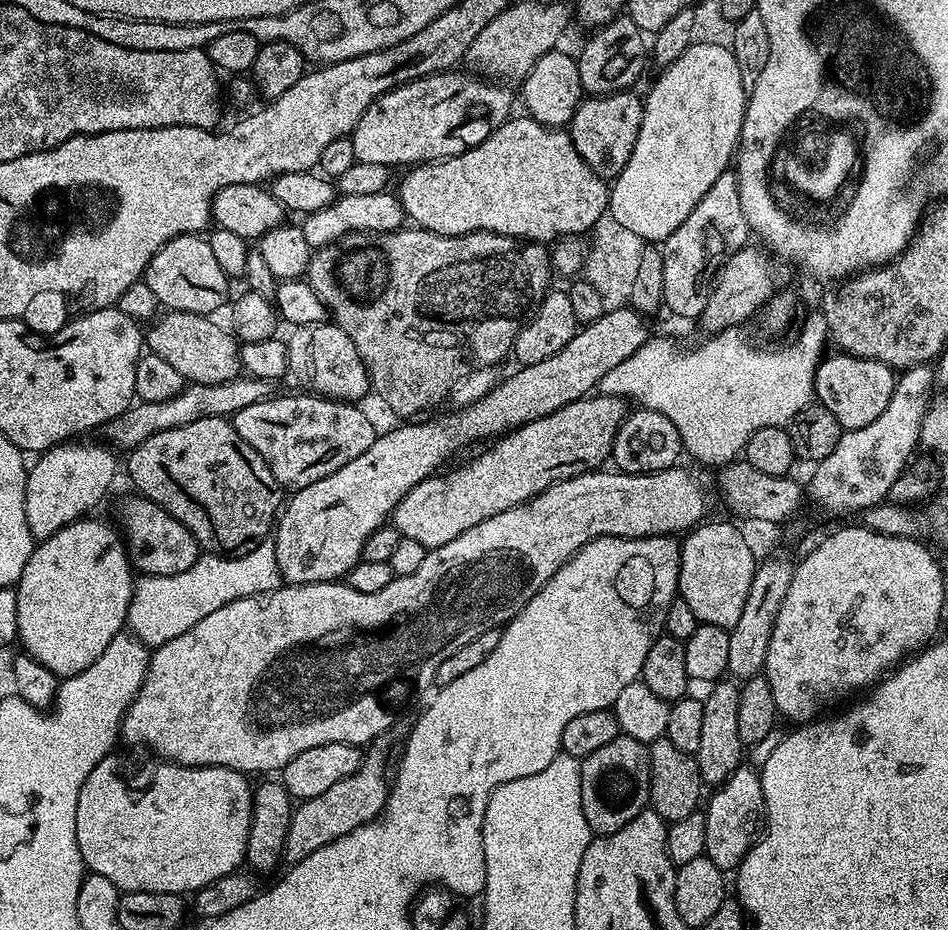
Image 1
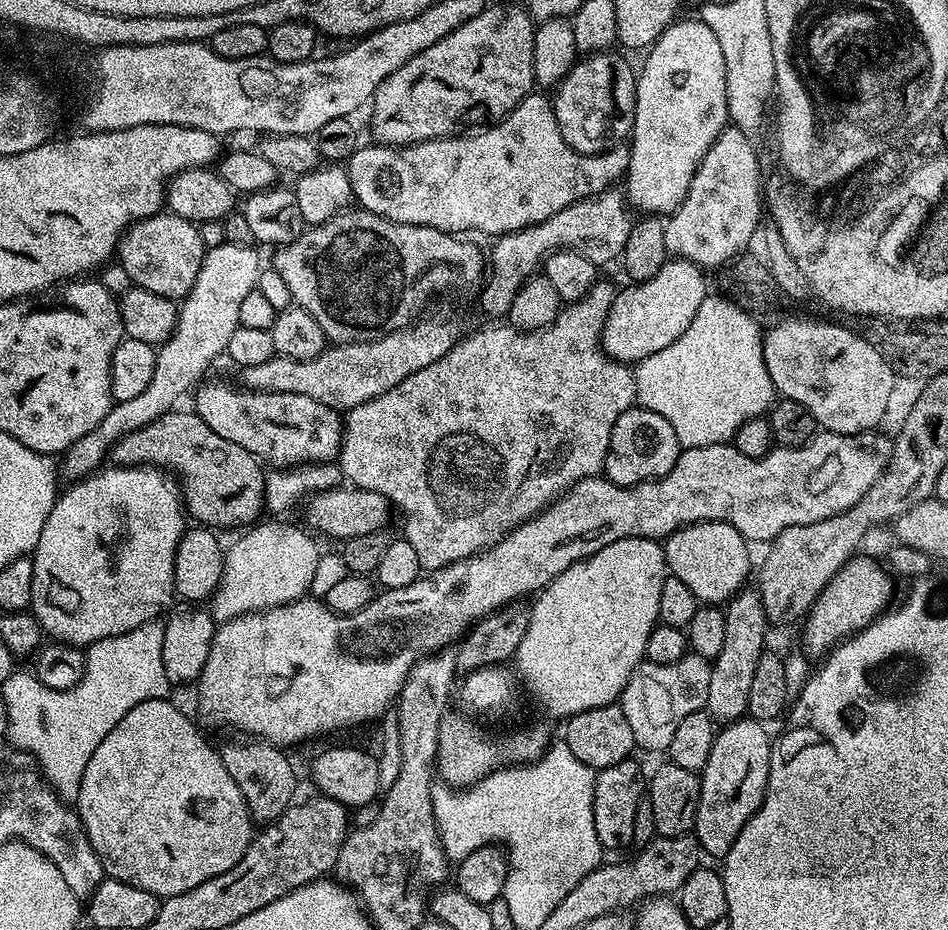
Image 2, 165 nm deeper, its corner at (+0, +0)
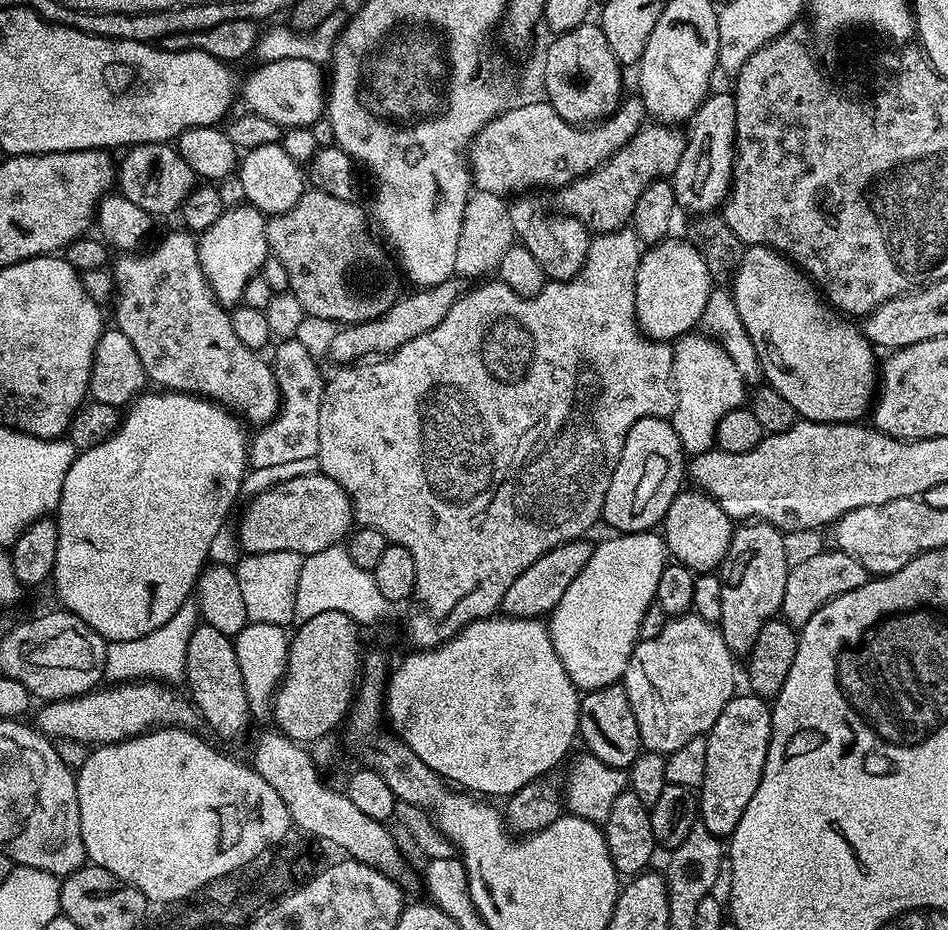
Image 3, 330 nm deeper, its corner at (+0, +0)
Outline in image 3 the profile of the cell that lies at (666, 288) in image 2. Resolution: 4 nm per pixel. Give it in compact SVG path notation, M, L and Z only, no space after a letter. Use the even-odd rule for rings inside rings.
M665 238L659 244L651 245L641 255L636 275L636 323L644 335L652 340L665 342L675 342L681 336L689 335L699 325L706 310L706 298L710 298L714 287L714 282L706 270L706 262L702 262L702 254L698 254L698 250L694 250L694 246L688 243L687 239L672 239Z

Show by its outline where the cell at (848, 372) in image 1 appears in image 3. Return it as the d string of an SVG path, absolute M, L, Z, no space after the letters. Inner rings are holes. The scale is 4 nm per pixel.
M766 244L747 245L740 253L740 264L736 268L736 275L730 281L730 291L734 302L738 306L742 326L746 326L746 330L750 334L750 342L754 342L754 350L758 354L763 379L774 390L778 390L778 394L782 394L782 398L786 398L786 402L790 402L790 406L794 406L797 417L816 420L820 424L847 424L859 421L861 419L860 415L864 411L865 415L873 407L874 397L878 392L878 360L876 364L875 354L877 355L877 353L874 351L873 344L865 338L863 331L857 325L855 328L854 325L847 324L847 322L852 322L845 319L837 309L828 303L827 299L818 291L817 285L803 271L798 270L787 256L777 252L775 248L768 247Z

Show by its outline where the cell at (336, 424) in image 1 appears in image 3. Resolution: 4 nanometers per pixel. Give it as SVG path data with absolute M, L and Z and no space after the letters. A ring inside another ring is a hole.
M179 230L180 232L168 232L149 252L137 251L135 254L120 254L120 256L111 265L110 271L114 281L114 309L116 308L116 320L114 327L122 334L126 334L126 338L130 338L130 343L134 345L134 350L138 350L138 358L142 358L142 370L145 377L149 381L152 380L164 390L173 392L187 392L189 396L202 396L205 400L210 400L214 404L220 404L227 408L230 412L235 412L237 416L243 418L249 425L261 426L268 424L276 416L280 408L279 388L275 382L275 374L272 372L272 365L266 359L263 360L261 353L254 348L242 346L242 342L238 342L238 338L234 334L234 326L230 326L230 315L226 311L225 305L219 304L216 300L214 290L210 286L210 282L206 278L206 274L200 265L198 250L196 249L198 240L193 233L187 230Z

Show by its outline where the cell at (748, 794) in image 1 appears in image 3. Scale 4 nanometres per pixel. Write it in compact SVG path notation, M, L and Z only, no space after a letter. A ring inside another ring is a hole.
M737 694L718 714L718 722L706 734L706 774L698 789L698 820L721 838L731 837L764 773L772 737L772 709L765 697Z

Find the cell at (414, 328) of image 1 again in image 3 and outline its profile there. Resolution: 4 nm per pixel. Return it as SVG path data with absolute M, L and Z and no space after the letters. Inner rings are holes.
M306 190L290 210L267 217L268 251L286 269L290 277L288 291L302 302L305 313L316 320L341 320L341 325L364 324L389 312L398 299L396 280L388 269L389 253L379 248L364 229L366 212L352 200L334 198L325 192Z

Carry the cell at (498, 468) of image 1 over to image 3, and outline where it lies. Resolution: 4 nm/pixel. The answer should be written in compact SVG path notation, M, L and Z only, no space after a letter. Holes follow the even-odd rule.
M323 474L292 478L251 497L247 503L240 516L238 533L241 549L248 554L298 552L301 556L308 557L316 551L340 544L354 528L352 499L342 486L338 486L338 482L334 482L334 478Z

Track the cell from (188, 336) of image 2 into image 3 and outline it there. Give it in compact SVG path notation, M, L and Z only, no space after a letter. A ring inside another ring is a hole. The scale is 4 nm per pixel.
M250 203L239 204L237 208L225 208L222 218L210 226L210 230L199 233L196 249L200 265L214 290L216 300L225 306L236 306L244 299L246 282L263 269L270 258L264 213Z

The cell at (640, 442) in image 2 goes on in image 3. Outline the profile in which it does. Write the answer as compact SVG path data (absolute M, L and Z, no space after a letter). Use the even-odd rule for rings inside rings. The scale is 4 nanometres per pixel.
M651 416L634 422L634 426L630 426L626 434L626 442L622 446L618 466L614 466L614 474L610 478L610 490L606 490L603 523L608 523L612 530L620 534L653 531L663 521L666 510L670 510L670 502L674 502L674 498L682 491L683 484L680 483L683 480L686 480L686 453L671 419Z

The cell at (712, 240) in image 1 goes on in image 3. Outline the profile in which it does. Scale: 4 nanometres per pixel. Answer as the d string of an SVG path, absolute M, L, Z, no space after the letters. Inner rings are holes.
M731 91L704 97L687 129L682 162L672 175L676 203L691 214L712 214L723 205L732 187L732 164L736 161L736 97Z

